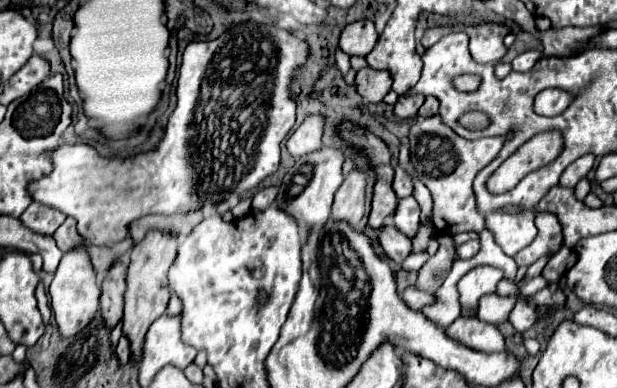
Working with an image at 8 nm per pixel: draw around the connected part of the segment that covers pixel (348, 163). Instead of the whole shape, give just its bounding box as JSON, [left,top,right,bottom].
[333,158,367,225]

